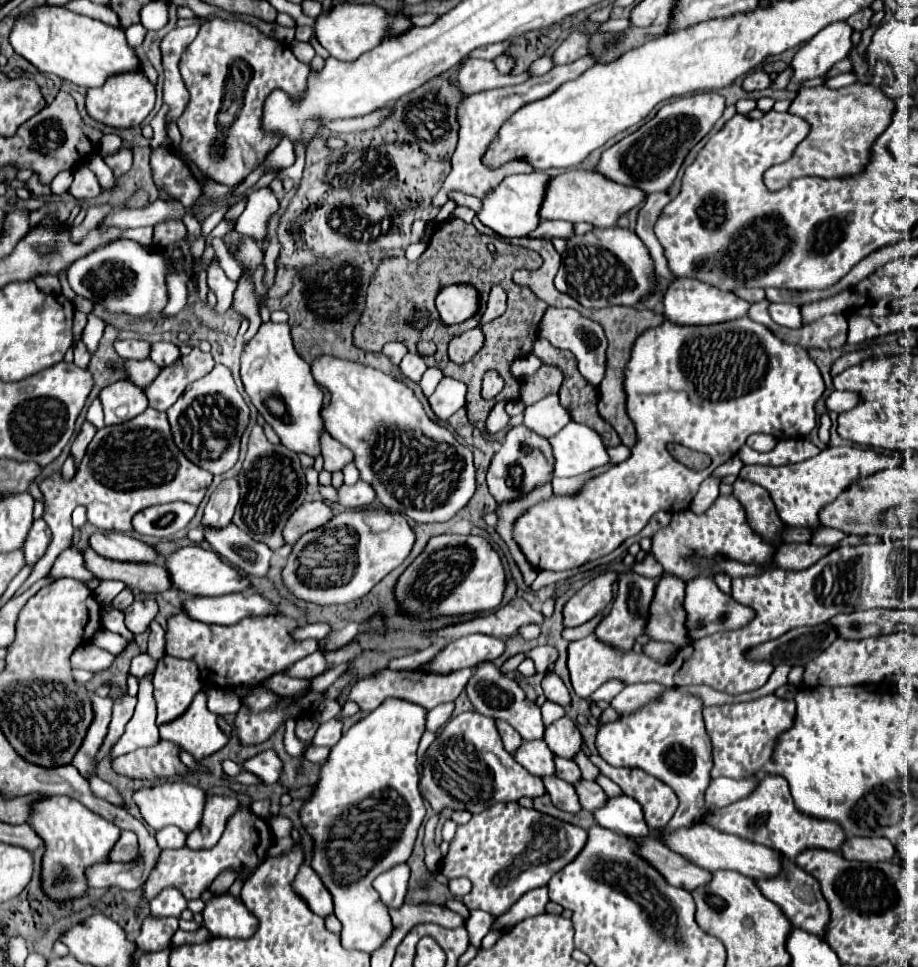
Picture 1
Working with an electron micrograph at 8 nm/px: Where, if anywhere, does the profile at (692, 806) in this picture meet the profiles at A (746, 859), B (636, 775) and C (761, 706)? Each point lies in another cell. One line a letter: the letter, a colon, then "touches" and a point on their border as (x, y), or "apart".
A: touches (684, 826)
B: touches (651, 775)
C: touches (710, 742)

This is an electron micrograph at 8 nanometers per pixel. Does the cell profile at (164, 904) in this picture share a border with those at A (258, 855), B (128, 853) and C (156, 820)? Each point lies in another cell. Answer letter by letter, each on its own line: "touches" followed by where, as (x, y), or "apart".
A: touches (173, 887)
B: apart
C: apart

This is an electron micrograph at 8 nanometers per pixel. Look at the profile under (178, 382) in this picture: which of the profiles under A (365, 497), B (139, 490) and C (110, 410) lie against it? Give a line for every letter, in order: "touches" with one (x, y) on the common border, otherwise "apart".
A: apart
B: touches (156, 409)
C: touches (146, 396)

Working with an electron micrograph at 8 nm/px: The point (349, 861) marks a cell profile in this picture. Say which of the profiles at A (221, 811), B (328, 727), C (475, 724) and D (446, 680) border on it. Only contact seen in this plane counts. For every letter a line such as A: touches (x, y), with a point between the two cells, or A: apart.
A: apart
B: touches (338, 741)
C: touches (418, 782)
D: touches (399, 699)

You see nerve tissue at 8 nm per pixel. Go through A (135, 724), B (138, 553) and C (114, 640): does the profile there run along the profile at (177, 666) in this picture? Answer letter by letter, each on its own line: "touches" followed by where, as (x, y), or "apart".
A: touches (154, 701)
B: apart
C: apart

